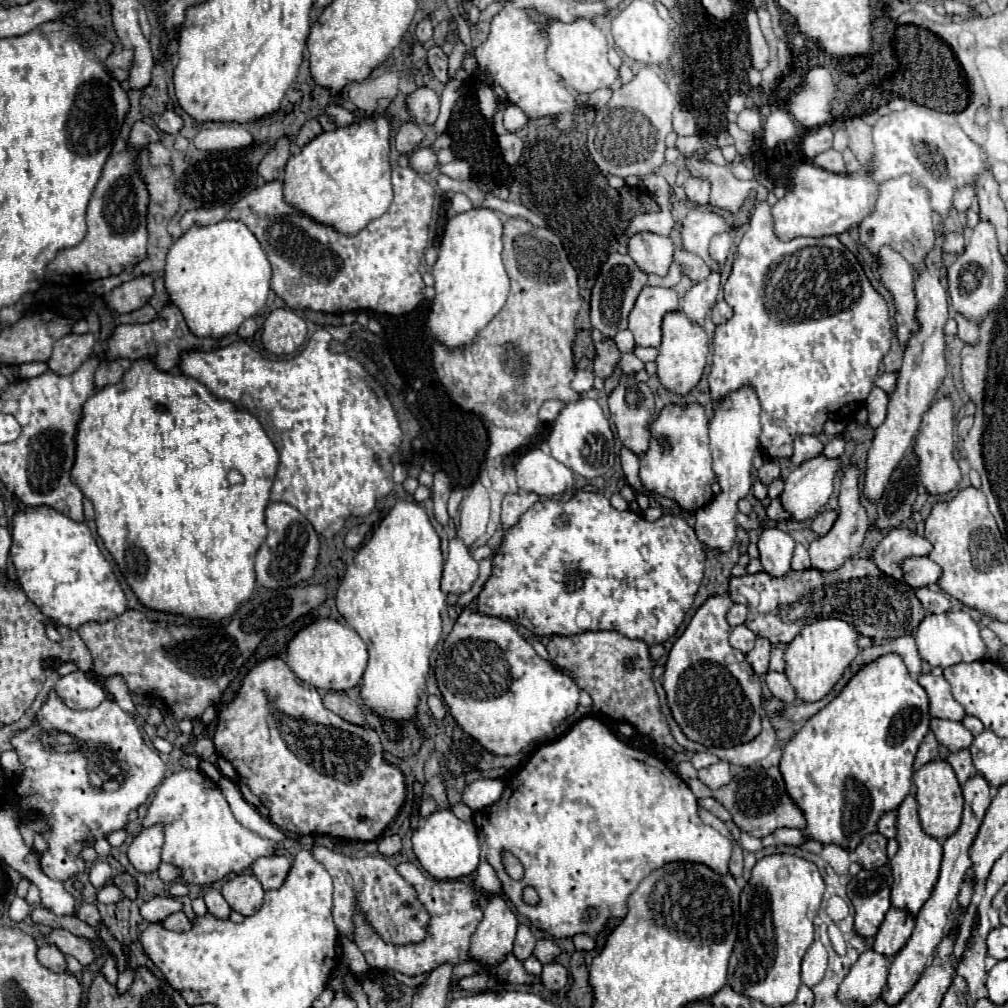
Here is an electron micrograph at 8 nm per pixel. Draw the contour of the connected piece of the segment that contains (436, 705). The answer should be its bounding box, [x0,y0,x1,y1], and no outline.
[427,695,446,719]

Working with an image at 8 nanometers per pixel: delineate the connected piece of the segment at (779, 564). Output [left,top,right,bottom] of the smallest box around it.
[757,526,795,576]

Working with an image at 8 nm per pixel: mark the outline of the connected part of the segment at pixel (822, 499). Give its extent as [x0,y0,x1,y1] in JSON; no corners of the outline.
[781,454,841,520]

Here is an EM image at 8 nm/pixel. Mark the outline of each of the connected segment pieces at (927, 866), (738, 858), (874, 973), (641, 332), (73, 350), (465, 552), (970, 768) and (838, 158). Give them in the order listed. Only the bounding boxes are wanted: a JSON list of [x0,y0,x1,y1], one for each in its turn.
[[893,794,943,916],[729,844,743,878],[837,948,891,1004],[629,286,679,346],[49,334,95,376],[441,536,479,594],[947,750,977,784],[813,150,845,174]]

